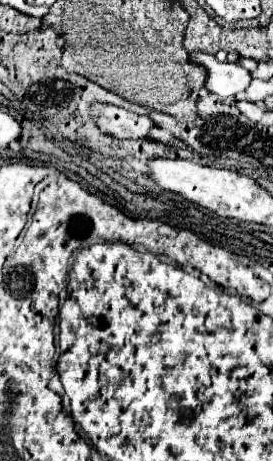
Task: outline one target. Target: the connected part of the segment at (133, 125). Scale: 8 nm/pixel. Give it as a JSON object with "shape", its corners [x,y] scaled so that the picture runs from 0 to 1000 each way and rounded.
{"shape":[[[352,223],[337,249],[381,289],[432,302],[549,302],[549,280],[571,275],[549,254],[498,249],[418,228]]]}

